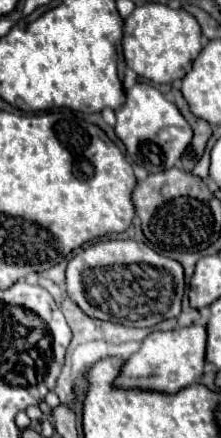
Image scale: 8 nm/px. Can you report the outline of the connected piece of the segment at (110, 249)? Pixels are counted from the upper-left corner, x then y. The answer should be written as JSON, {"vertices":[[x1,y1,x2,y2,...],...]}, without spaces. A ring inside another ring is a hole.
{"vertices":[[109,239,85,247,69,261,65,291,71,297,71,301,79,305,83,313,91,319,121,323,125,327,153,327,163,319,171,319,181,313,185,277,181,263,155,253,145,243,133,239]]}

